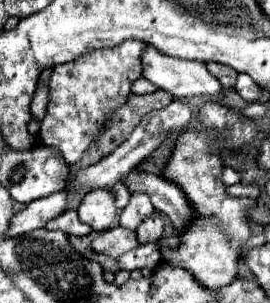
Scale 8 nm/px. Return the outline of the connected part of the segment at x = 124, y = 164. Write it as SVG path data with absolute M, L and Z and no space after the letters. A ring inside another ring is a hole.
M174 99L168 107L164 109L158 109L158 111L150 111L150 115L144 115L140 125L132 131L132 135L108 157L104 157L102 161L98 161L96 165L88 167L86 171L78 171L76 175L70 173L68 175L68 183L66 183L66 189L80 189L80 187L100 187L100 189L108 189L114 193L114 201L116 201L116 207L118 209L124 209L128 199L130 199L130 193L128 193L128 187L122 183L122 179L142 161L148 157L148 153L152 153L160 143L164 143L168 139L170 133L176 133L180 129L186 129L186 125L190 123L190 117L192 117L192 109L190 105L186 105L184 101L180 99Z

